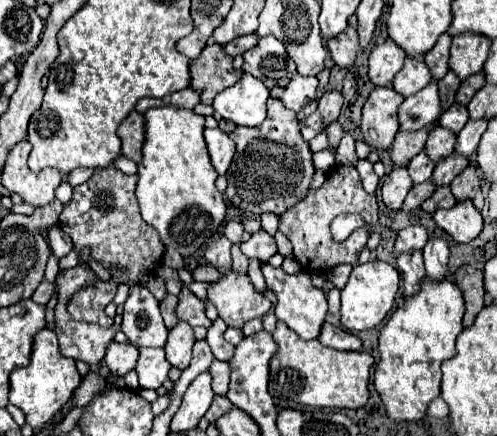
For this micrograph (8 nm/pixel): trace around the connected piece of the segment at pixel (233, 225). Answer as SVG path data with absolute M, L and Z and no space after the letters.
M229 220L223 228L223 234L231 240L231 242L239 242L241 240L241 234L243 234L243 224L241 222L235 222L235 220Z

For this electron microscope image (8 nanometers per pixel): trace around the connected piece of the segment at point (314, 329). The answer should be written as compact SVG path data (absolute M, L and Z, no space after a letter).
M263 264L263 276L265 276L269 290L273 290L277 296L277 304L275 304L277 320L283 320L303 340L317 338L321 332L321 324L325 322L327 298L325 298L325 292L321 288L312 284L310 274L306 271L298 274L287 274L283 268L273 268L269 264Z

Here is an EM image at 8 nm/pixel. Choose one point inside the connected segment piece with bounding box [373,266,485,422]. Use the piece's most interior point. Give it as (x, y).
(421, 333)

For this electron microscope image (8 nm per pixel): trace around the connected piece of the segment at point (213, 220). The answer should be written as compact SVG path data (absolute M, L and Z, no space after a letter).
M161 106L161 108L149 108L145 112L145 142L143 142L143 160L139 164L137 176L137 202L141 208L143 220L153 226L159 232L159 238L165 246L171 246L179 250L181 256L191 256L195 254L209 238L211 234L217 234L223 218L225 218L225 198L223 194L215 188L215 178L217 172L211 166L205 138L203 138L203 126L205 118L195 114L193 110L187 108L177 108L177 106Z

